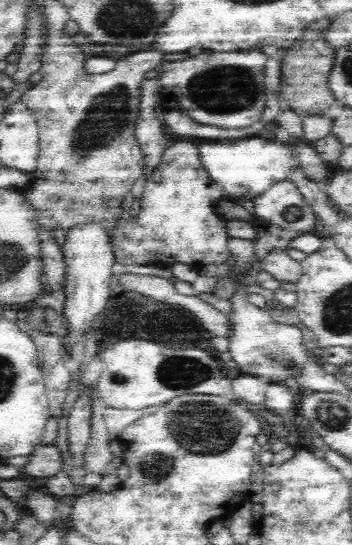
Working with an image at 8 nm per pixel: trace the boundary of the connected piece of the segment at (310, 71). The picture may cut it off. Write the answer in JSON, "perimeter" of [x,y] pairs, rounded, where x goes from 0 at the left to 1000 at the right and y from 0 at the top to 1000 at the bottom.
{"perimeter":[[[923,29],[872,48],[861,66],[810,95],[810,110],[798,117],[798,169],[804,183],[821,191],[821,198],[849,213],[912,213],[935,202],[935,191],[946,191],[946,172],[929,161],[929,147],[946,121],[946,92],[926,75],[926,55],[938,40]]]}

